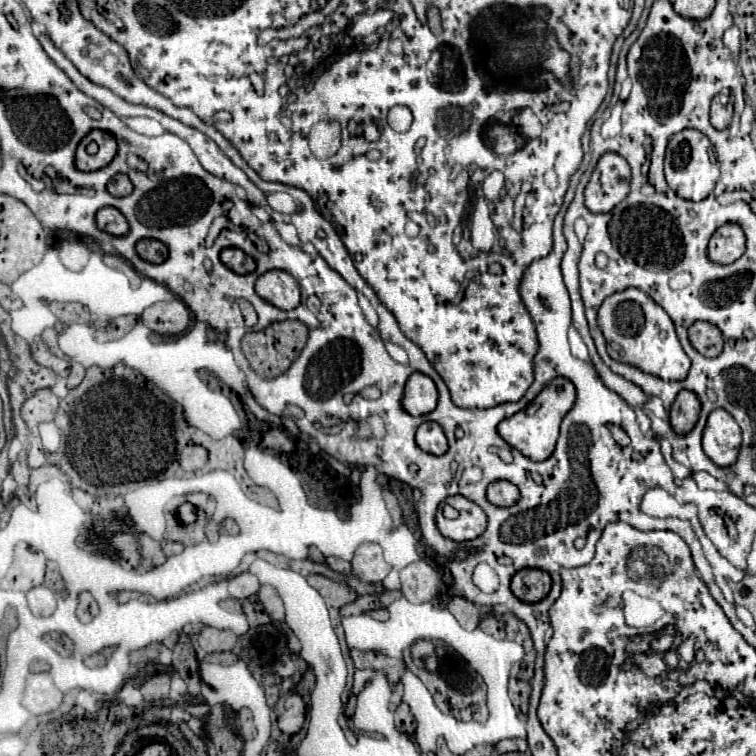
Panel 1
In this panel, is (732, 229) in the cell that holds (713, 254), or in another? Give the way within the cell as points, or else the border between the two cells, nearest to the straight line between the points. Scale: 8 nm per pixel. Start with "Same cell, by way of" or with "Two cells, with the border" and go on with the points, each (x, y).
Same cell, by way of (732, 243)

